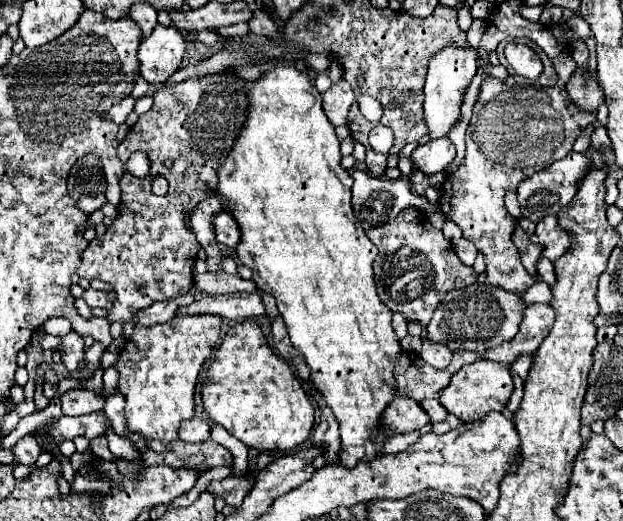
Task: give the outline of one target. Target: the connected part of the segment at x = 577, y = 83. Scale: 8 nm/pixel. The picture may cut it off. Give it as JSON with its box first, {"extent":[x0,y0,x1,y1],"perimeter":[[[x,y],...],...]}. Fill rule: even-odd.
{"extent":[568,70,604,112],"perimeter":[[[578,70],[574,72],[572,80],[568,82],[568,94],[578,104],[580,110],[596,112],[596,108],[604,102],[604,92],[600,90],[598,82],[592,76],[588,80],[584,80],[582,76],[578,76]]]}

